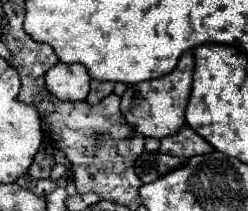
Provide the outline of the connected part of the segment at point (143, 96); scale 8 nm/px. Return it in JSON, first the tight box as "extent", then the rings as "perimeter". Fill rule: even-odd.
{"extent":[122,51,194,139],"perimeter":[[[192,51],[184,53],[176,69],[164,77],[128,85],[126,93],[122,95],[122,113],[140,135],[144,137],[154,137],[154,139],[164,139],[176,133],[186,121],[184,121],[184,109],[190,99],[190,89],[192,89],[192,79],[194,79],[194,55]]]}

